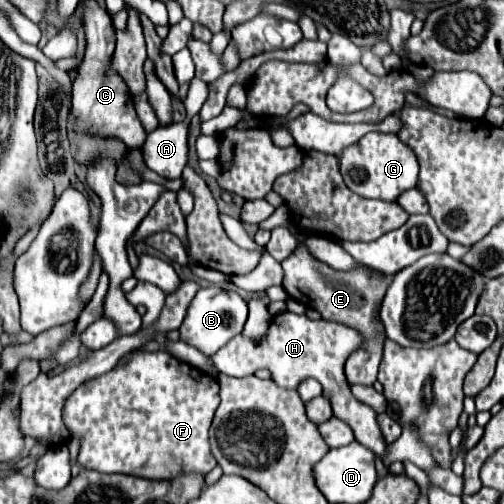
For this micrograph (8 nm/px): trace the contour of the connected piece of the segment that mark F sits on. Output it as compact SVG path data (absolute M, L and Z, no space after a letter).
M131 351L125 365L115 365L105 375L85 381L67 397L63 423L69 435L79 439L77 463L85 469L171 481L189 473L207 475L217 465L207 435L217 405L219 383L215 377L175 359L167 351Z

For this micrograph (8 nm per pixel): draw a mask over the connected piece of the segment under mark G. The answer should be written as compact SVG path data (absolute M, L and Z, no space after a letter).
M367 133L357 143L349 145L341 157L341 175L351 191L367 199L395 201L403 191L417 185L419 163L415 153L411 153L393 133Z

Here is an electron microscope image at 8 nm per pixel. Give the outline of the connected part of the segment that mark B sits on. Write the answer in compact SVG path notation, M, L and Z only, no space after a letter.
M201 287L187 307L185 319L179 327L181 341L197 347L205 355L215 355L223 345L227 345L235 335L243 331L247 321L247 301L243 301L235 291L225 291L221 287Z

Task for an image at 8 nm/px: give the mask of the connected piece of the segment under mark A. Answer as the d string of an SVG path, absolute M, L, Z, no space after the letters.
M187 125L159 126L142 146L146 166L165 179L179 179L187 163Z

